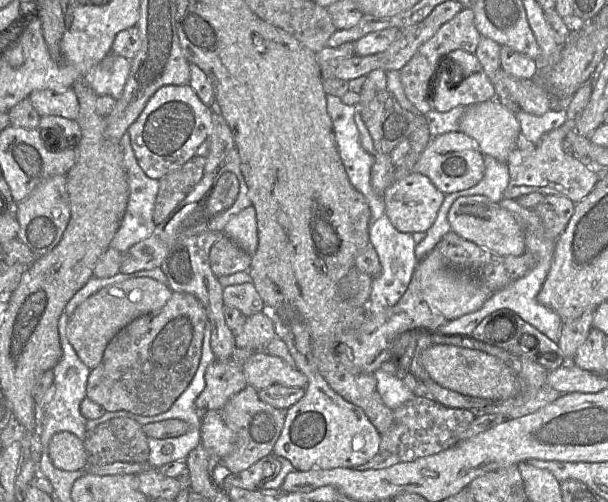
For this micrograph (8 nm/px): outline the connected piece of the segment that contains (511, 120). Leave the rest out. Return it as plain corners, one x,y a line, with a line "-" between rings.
496,99
470,105
460,118
459,131
474,139
483,155
490,155
502,163
506,163
510,152
517,148
517,138
521,133
516,114

